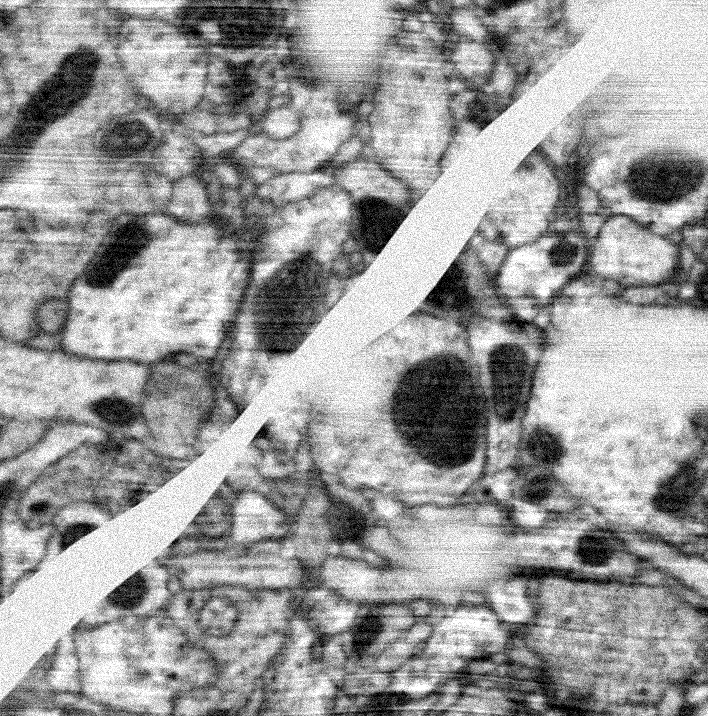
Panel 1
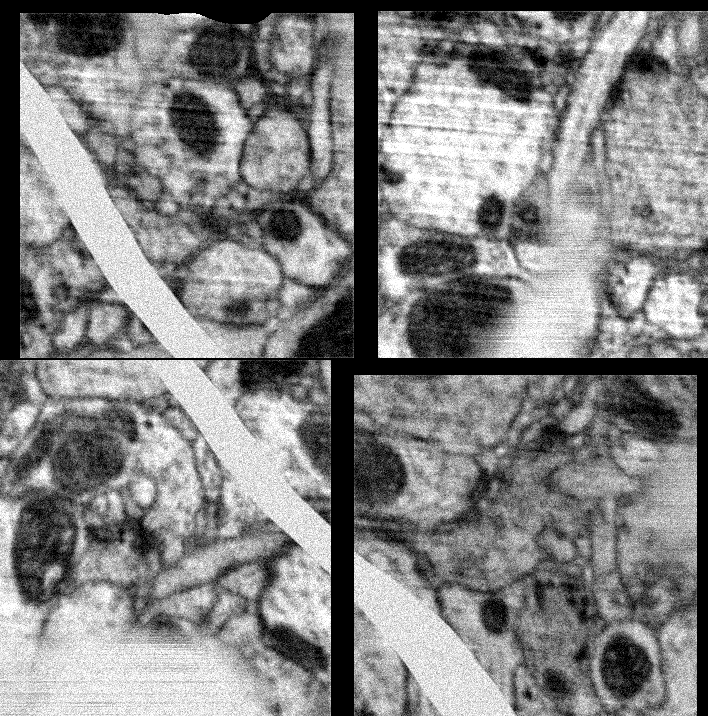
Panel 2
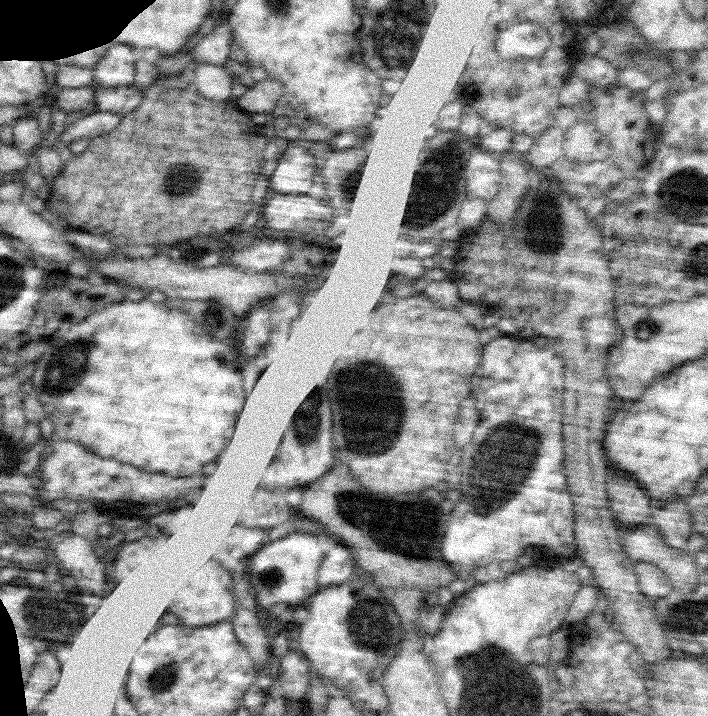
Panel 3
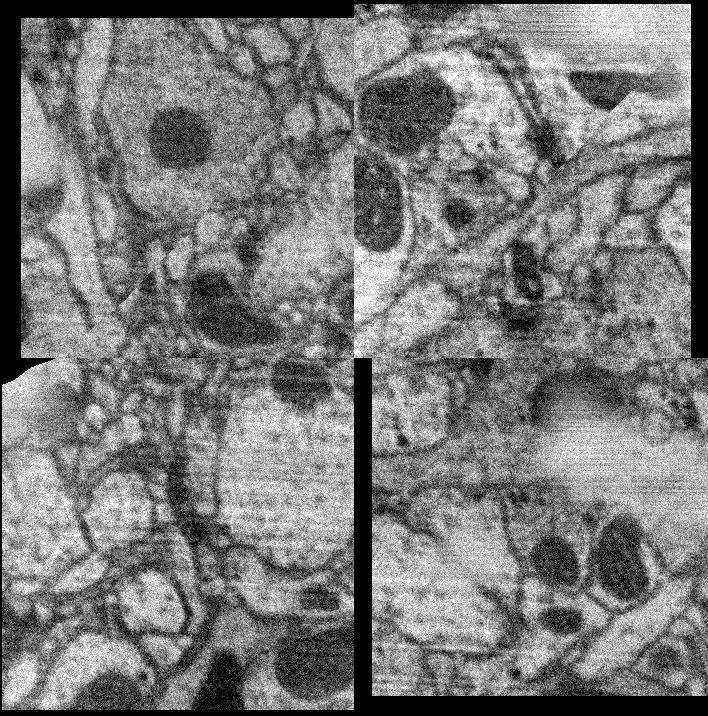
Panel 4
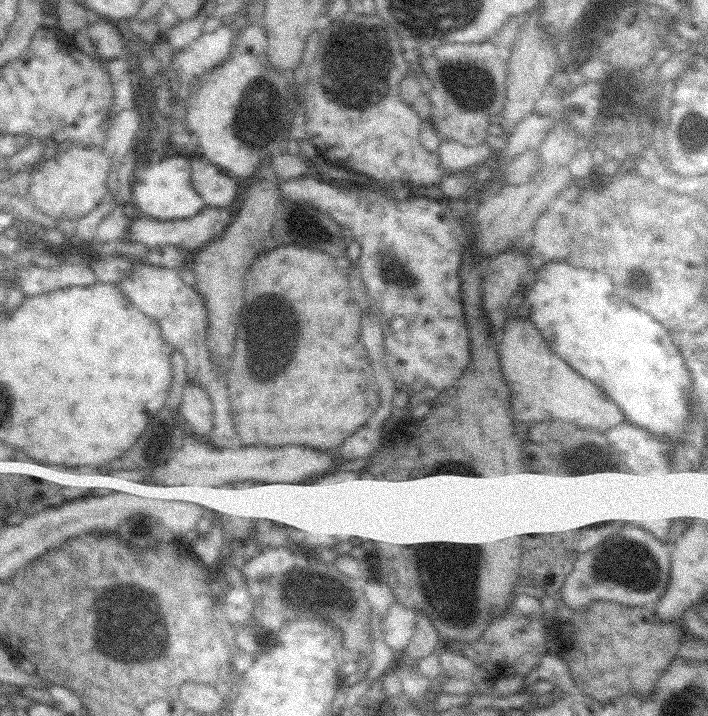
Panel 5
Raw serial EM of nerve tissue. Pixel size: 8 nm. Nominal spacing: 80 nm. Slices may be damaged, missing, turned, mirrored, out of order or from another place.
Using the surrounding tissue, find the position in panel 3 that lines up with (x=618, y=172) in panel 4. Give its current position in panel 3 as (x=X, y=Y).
(x=608, y=513)

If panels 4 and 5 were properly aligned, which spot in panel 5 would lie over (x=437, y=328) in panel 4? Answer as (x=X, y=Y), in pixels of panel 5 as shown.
(x=577, y=38)

